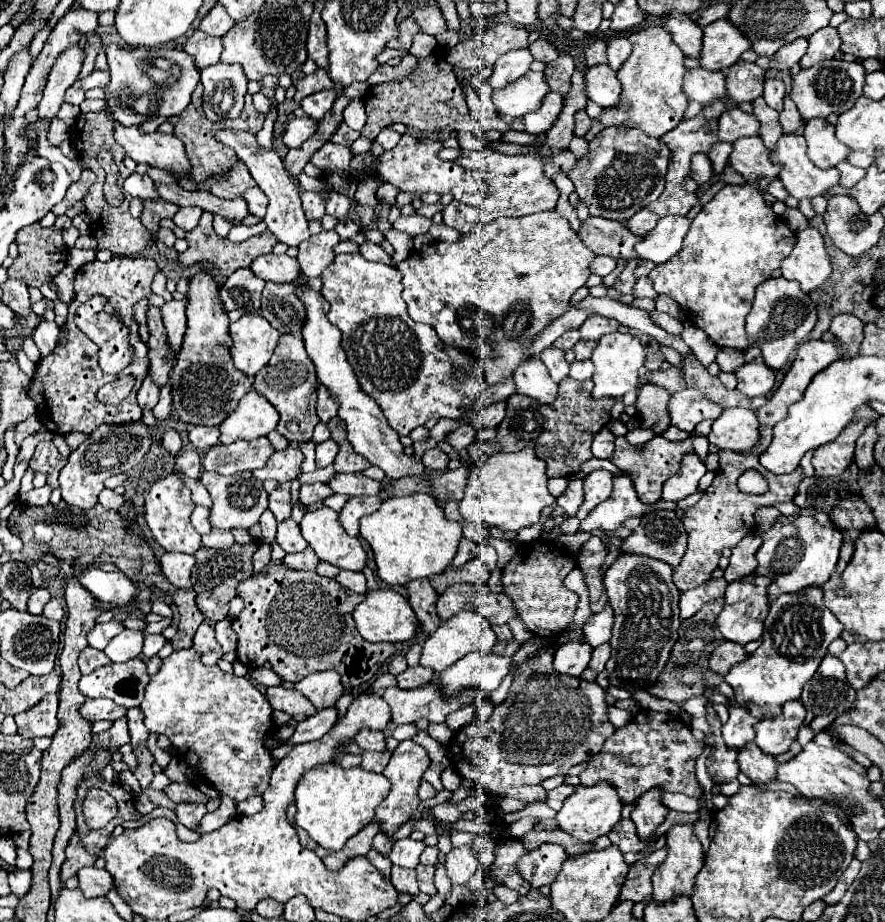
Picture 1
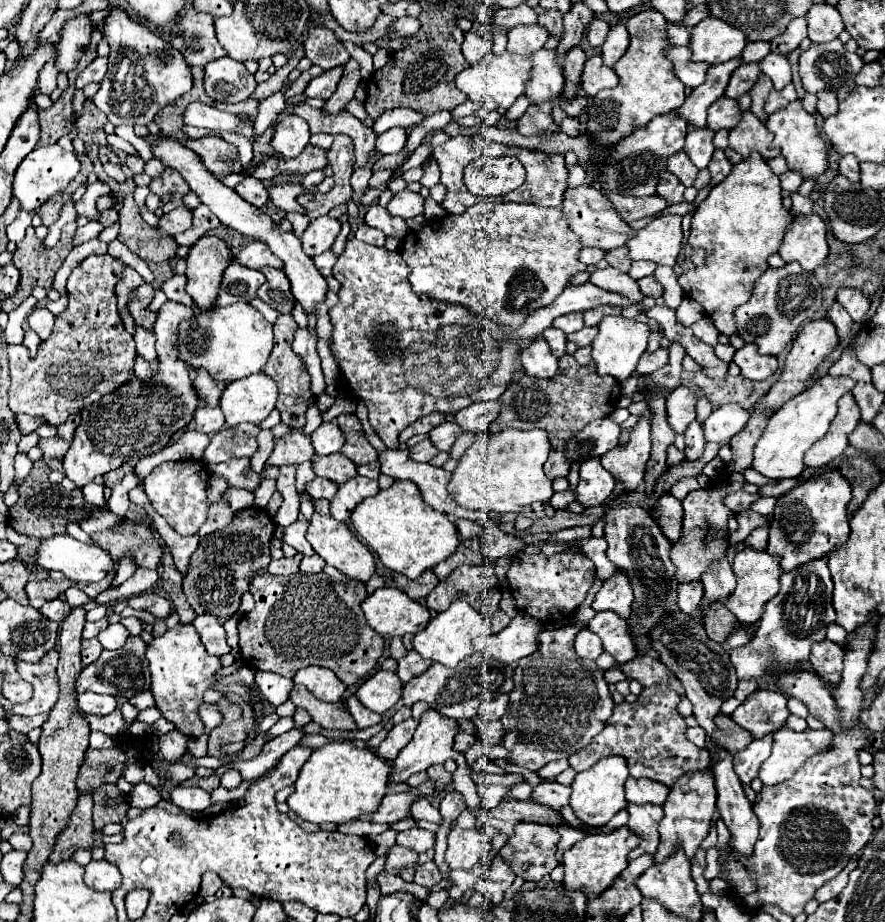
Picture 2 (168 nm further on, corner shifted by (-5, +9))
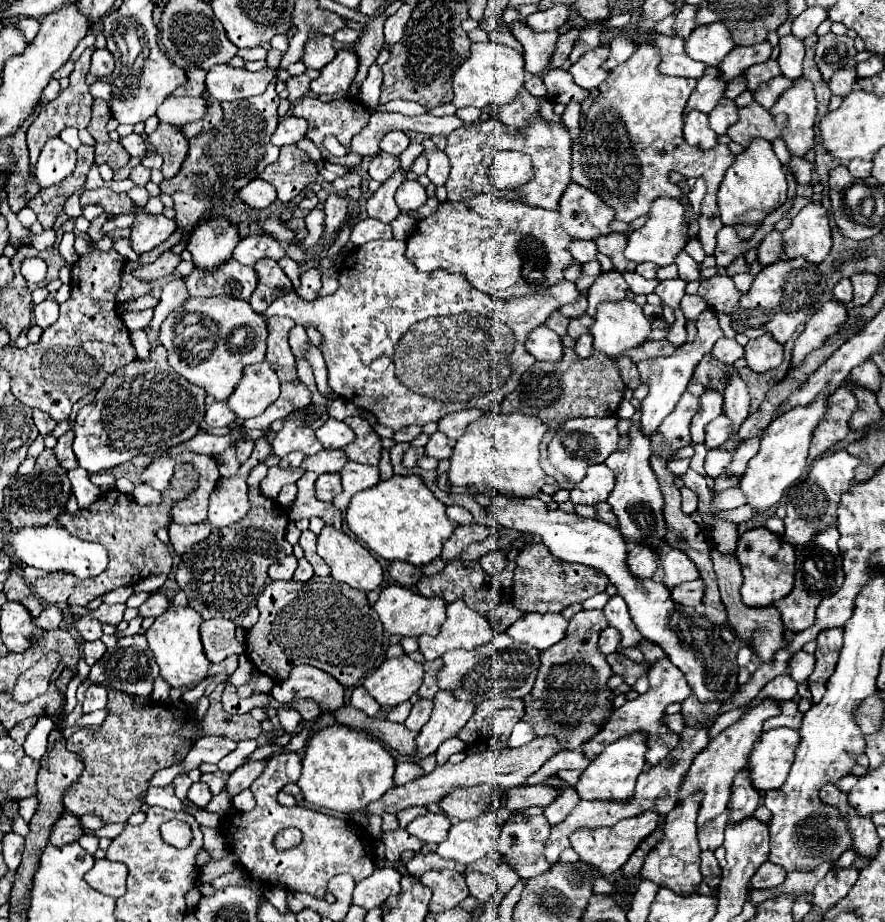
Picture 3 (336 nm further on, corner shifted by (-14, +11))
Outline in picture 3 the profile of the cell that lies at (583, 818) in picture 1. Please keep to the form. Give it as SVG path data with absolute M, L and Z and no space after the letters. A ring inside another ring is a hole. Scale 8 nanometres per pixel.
M641 734L619 738L619 742L613 742L611 746L607 746L607 750L603 750L603 754L599 758L595 758L595 762L591 762L587 766L587 770L581 774L581 778L579 778L577 786L575 786L581 800L625 804L633 796L637 776L643 772L645 750L647 750L647 746L645 746Z

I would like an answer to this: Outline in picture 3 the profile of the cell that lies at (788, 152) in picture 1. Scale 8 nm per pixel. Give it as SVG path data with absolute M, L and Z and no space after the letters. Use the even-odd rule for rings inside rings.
M805 78L795 80L795 86L791 86L787 92L783 92L783 96L779 98L779 102L771 108L771 114L785 114L787 116L787 130L783 134L783 140L789 148L789 152L793 156L803 158L809 150L815 148L815 116L817 116L817 100L815 100L815 92L813 92L813 84L807 82Z

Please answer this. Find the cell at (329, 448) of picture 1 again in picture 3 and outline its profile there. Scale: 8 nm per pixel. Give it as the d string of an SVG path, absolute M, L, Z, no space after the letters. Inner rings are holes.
M329 418L315 434L325 448L345 448L355 440L353 430L345 422L339 422L335 418Z

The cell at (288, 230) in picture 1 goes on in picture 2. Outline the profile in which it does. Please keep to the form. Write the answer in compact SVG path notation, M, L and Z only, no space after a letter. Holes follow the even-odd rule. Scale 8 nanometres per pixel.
M192 102L184 114L182 114L184 124L188 126L202 126L212 132L222 132L222 130L234 130L242 136L254 136L252 122L242 122L238 116L230 112L222 112L216 106L202 104L202 102Z

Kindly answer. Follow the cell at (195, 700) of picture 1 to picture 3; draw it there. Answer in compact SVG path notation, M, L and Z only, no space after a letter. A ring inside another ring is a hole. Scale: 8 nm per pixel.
M171 606L163 616L159 616L153 626L145 632L147 644L155 654L155 660L161 668L161 678L171 686L171 688L183 688L183 686L191 686L191 684L199 684L201 680L207 678L209 668L211 668L211 660L207 658L203 644L201 644L201 636L199 636L199 626L201 626L203 618L187 608L179 608L179 606Z

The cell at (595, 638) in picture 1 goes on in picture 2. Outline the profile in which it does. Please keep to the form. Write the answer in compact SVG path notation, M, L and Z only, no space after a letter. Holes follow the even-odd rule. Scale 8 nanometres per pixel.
M616 570L600 588L600 592L596 594L592 608L596 612L604 612L604 610L612 610L622 618L628 618L632 612L632 602L634 602L634 592L630 588L630 578L626 576L626 572Z

